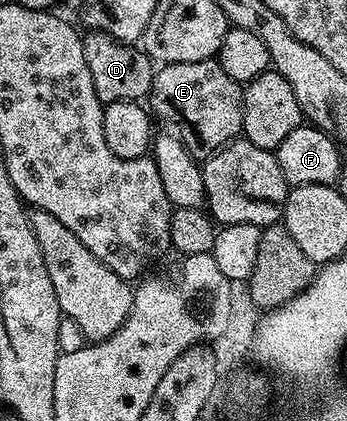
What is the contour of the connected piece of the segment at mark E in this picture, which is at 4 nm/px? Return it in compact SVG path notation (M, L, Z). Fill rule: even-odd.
M217 60L172 63L162 65L155 72L148 105L159 122L170 124L167 126L178 134L195 159L205 159L241 134L244 119L242 90L243 86L231 79Z

